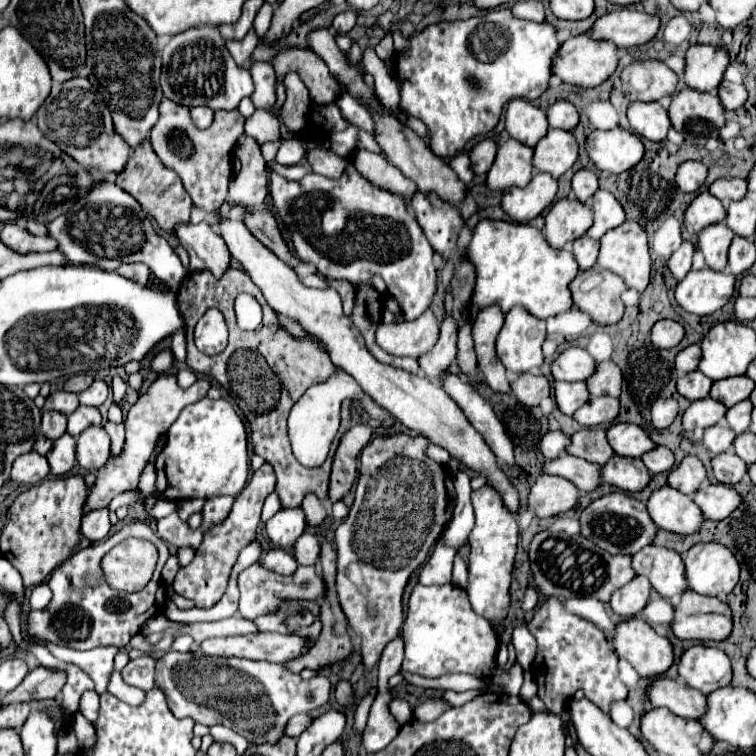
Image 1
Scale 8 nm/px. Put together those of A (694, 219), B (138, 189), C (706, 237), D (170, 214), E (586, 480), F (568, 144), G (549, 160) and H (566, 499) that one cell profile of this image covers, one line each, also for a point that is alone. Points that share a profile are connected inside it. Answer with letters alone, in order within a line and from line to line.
A
B D
C
E
F G
H

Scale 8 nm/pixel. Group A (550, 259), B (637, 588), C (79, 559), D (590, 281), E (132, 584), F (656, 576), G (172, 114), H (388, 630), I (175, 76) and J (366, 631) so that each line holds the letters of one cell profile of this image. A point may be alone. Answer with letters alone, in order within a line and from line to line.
A
B
C
D
E
F
G
H J
I

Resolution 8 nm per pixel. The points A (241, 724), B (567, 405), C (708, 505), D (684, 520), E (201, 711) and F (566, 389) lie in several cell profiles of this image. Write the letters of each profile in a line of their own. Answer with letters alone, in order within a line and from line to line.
A E
B F
C
D

